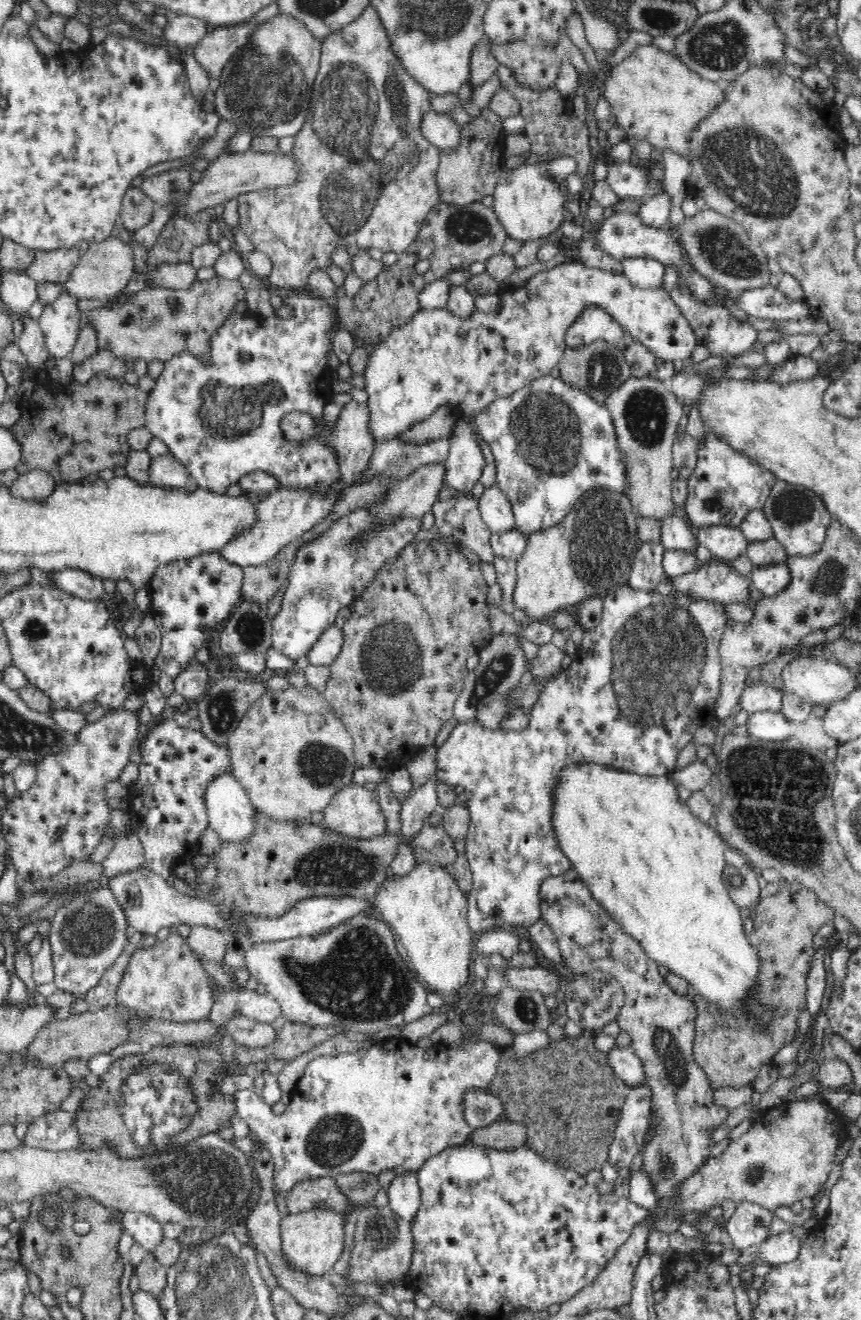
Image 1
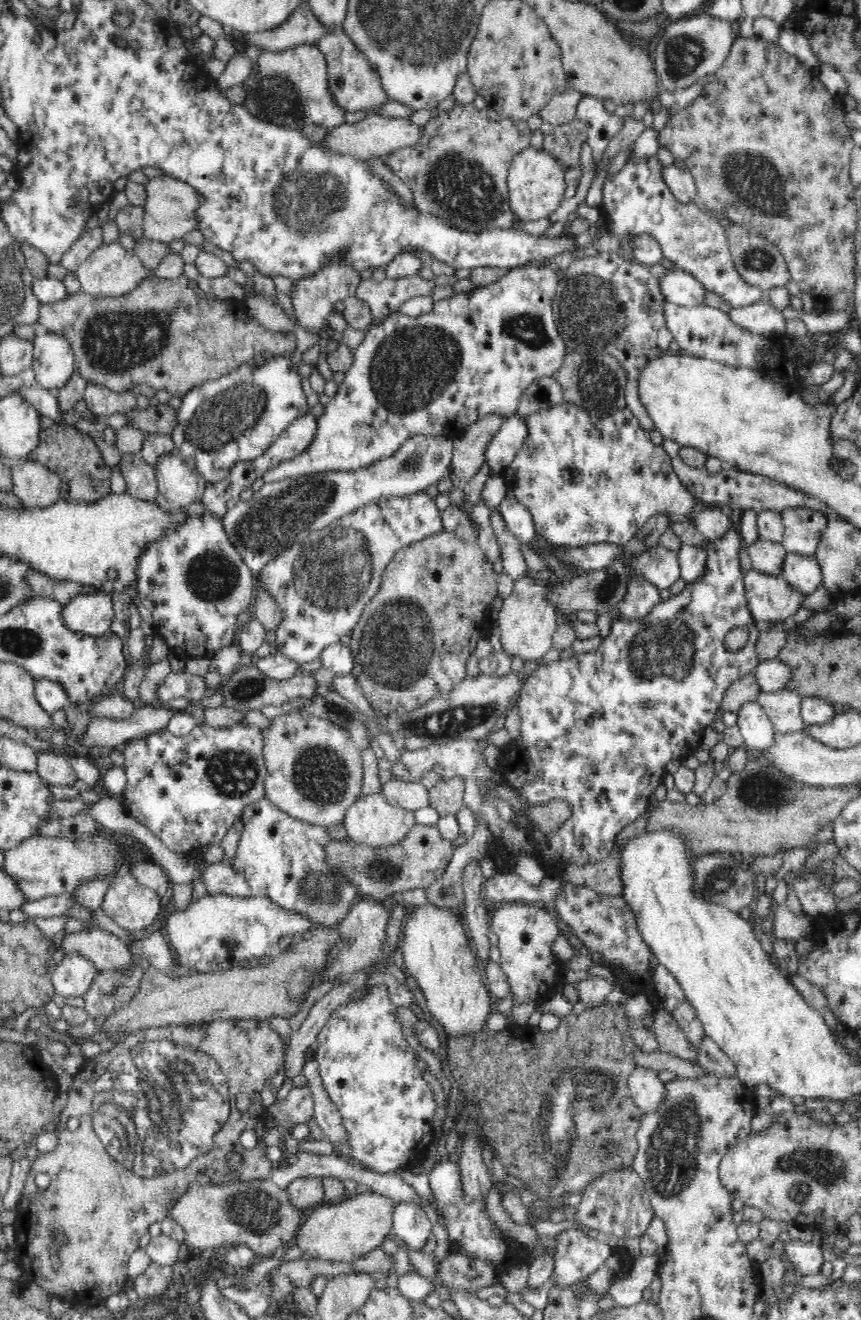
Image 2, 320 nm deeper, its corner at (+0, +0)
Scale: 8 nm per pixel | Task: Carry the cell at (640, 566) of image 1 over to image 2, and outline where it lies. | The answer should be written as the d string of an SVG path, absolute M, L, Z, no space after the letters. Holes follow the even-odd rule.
M631 576L627 593L617 610L623 616L632 620L641 621L660 600L660 591L644 577Z

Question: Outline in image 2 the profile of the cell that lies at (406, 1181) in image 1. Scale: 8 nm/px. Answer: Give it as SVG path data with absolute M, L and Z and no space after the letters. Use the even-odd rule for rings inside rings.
M409 1202L396 1203L394 1206L393 1233L398 1235L410 1249L422 1249L432 1234L432 1222L420 1206Z

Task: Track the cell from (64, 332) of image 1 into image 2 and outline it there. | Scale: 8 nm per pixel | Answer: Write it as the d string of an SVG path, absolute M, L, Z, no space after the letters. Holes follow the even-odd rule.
M46 333L33 339L33 357L31 365L33 377L37 386L50 392L56 393L66 388L66 383L70 382L77 371L75 356L66 337L56 333Z

